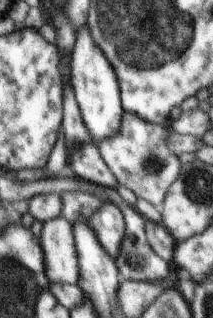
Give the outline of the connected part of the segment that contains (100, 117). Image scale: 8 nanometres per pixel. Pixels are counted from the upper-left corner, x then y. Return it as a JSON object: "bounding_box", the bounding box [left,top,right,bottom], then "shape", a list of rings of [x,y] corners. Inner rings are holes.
{"bounding_box":[71,24,123,144],"shape":[[[84,24],[77,30],[75,49],[71,54],[71,77],[74,98],[77,100],[85,127],[90,131],[94,144],[113,137],[121,128],[123,106],[118,72],[105,55],[105,52],[95,43],[89,26]]]}

